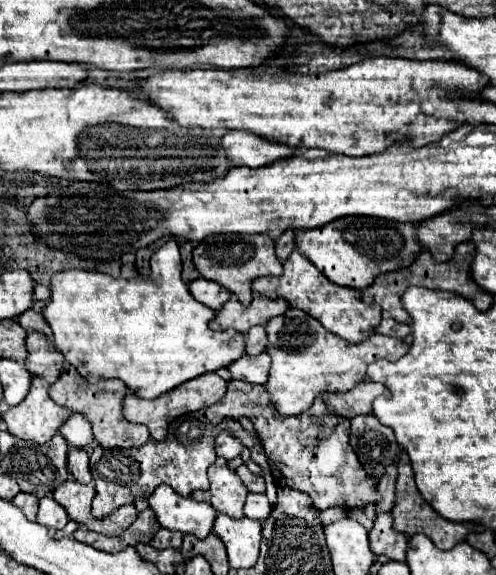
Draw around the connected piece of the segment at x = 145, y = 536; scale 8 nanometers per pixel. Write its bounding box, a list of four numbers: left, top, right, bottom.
[73,508,161,552]

